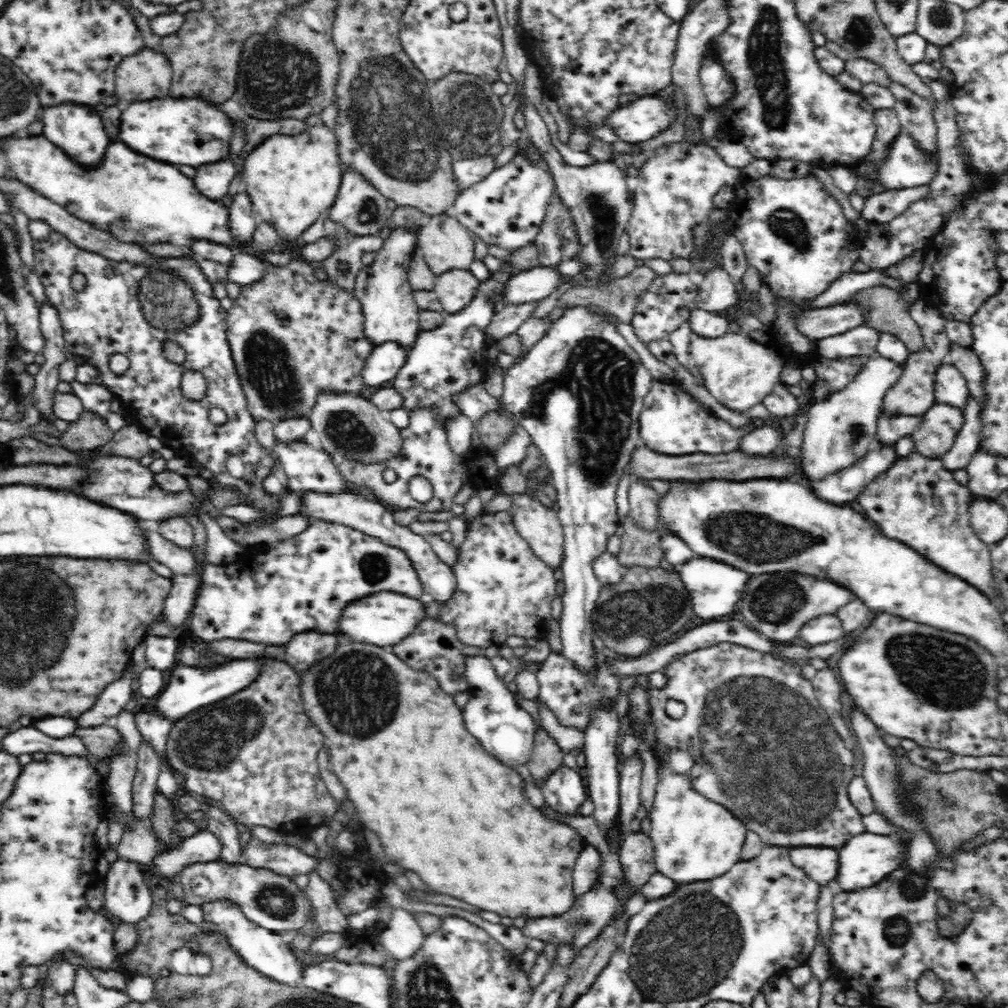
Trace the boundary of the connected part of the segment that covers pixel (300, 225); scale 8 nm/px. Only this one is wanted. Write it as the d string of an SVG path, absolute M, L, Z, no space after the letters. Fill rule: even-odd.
M317 124L310 125L300 134L269 136L254 147L243 161L240 174L244 183L243 192L250 197L258 220L274 227L278 240L286 242L300 241L301 234L312 226L324 211L330 210L336 200L344 171L338 158L336 135L330 128Z

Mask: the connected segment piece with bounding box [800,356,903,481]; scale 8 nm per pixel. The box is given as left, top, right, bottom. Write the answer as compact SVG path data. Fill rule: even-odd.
M876 356L866 360L854 380L841 391L830 395L825 401L812 402L808 411L808 426L800 448L805 481L818 480L830 472L848 468L876 446L882 400L902 372L902 365Z

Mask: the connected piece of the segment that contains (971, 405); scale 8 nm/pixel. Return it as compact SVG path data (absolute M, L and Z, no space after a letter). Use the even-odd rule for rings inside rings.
M969 394L966 398L964 410L964 427L956 435L952 448L940 457L944 468L949 471L962 470L967 468L974 453L978 451L978 440L980 440L979 415L982 406Z

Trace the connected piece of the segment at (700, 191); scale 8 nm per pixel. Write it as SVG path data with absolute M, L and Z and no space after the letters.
M684 140L672 144L668 154L654 154L640 170L640 184L634 184L633 209L626 228L630 252L635 259L689 258L694 252L693 227L709 218L713 210L712 198L722 186L743 180L740 168L728 166L711 144L688 143Z

